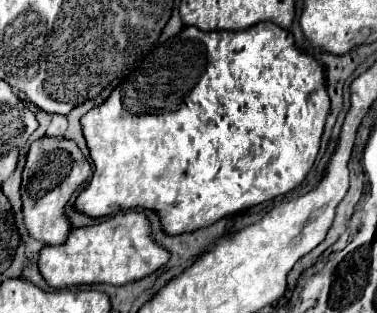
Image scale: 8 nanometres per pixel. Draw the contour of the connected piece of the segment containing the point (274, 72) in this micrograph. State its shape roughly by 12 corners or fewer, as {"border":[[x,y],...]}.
{"border":[[179,35],[83,115],[91,217],[187,233],[295,189],[325,69]]}

